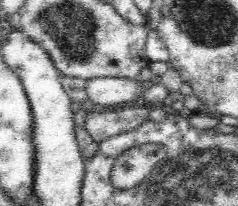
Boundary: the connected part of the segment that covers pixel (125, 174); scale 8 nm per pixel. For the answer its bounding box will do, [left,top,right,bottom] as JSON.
[111,143,166,190]

